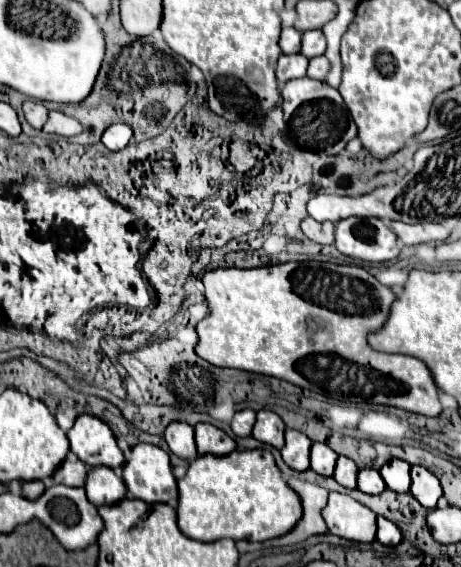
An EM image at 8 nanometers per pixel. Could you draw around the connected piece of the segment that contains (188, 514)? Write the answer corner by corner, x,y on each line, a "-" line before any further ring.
265,448
235,450
227,456
197,456
177,486
177,526
187,538
199,542
221,538
263,542
291,530
301,514
299,496
281,480
275,458

